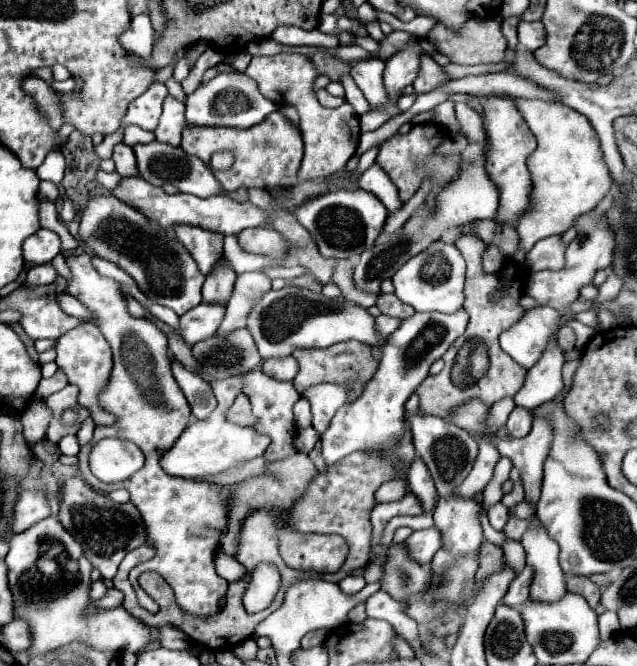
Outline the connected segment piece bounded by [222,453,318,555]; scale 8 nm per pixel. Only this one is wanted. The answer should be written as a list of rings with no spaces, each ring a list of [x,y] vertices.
[[[294,453],[292,457],[286,457],[284,461],[274,461],[274,463],[268,463],[264,467],[264,473],[262,475],[256,475],[256,477],[250,477],[246,481],[240,481],[240,483],[234,483],[234,485],[226,485],[224,487],[224,493],[228,495],[228,525],[222,533],[222,549],[228,551],[228,555],[234,555],[234,547],[238,543],[238,533],[240,533],[240,525],[242,521],[248,517],[250,511],[254,509],[262,509],[262,507],[284,507],[292,501],[296,501],[302,491],[306,489],[308,481],[316,475],[316,467],[312,465],[312,461],[308,459],[308,455],[304,453]]]

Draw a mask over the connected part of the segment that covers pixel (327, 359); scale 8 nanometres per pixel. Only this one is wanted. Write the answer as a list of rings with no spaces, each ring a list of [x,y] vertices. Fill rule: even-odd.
[[[346,341],[346,343],[330,345],[326,349],[298,349],[292,355],[300,365],[300,371],[294,379],[294,387],[300,395],[304,395],[304,391],[312,385],[336,383],[336,385],[348,387],[348,401],[346,403],[354,403],[354,399],[358,395],[362,395],[364,385],[370,383],[370,379],[374,377],[374,371],[378,369],[378,361],[374,359],[370,347],[362,345],[358,341]]]

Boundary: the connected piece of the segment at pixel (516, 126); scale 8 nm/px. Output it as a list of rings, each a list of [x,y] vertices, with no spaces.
[[[478,97],[478,101],[484,105],[484,127],[488,135],[488,175],[490,179],[498,185],[500,189],[500,209],[498,209],[498,219],[500,223],[514,225],[520,215],[528,209],[530,205],[530,189],[532,189],[532,179],[530,171],[526,167],[526,157],[534,151],[536,139],[532,137],[526,121],[518,113],[516,105],[506,99],[506,97]]]

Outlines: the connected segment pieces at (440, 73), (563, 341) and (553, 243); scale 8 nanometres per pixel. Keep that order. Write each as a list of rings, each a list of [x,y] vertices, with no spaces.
[[[422,55],[422,67],[416,79],[416,93],[428,93],[450,81],[450,75],[430,55]]]
[[[560,327],[560,331],[558,331],[558,341],[560,341],[560,347],[562,347],[562,351],[570,351],[570,349],[574,349],[574,343],[576,343],[576,335],[574,335],[574,331],[570,329],[570,327]]]
[[[560,235],[546,237],[538,241],[530,253],[526,255],[526,267],[528,271],[542,271],[542,269],[552,269],[558,271],[564,267],[564,245],[560,241]]]

